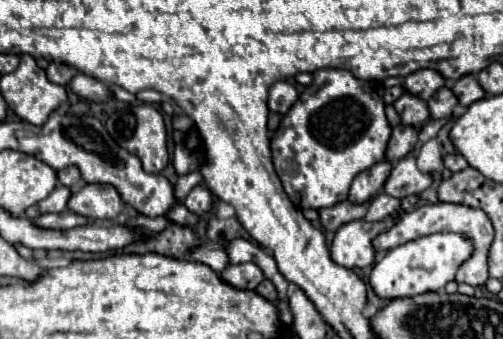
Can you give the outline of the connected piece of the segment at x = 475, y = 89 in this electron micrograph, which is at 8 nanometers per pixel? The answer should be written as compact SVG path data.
M466 74L466 76L462 76L460 80L456 80L456 82L452 84L452 90L454 90L454 94L458 96L458 102L460 102L462 106L470 106L472 102L482 100L484 94L486 94L486 92L482 90L482 86L478 84L478 80L476 80L474 74Z

